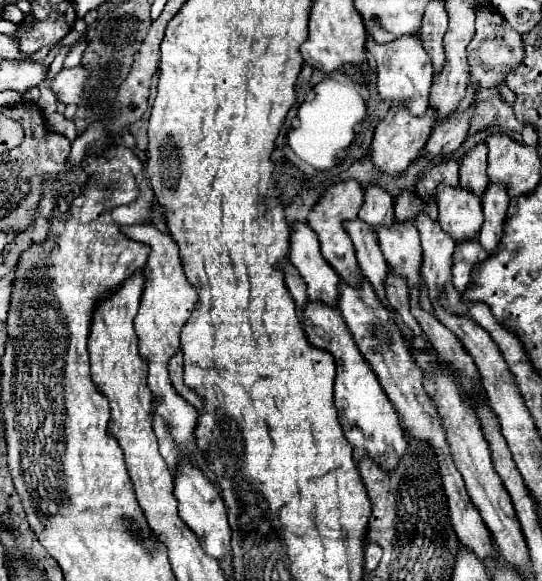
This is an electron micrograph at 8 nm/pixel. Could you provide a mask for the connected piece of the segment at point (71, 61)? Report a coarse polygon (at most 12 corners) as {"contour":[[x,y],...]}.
{"contour":[[86,43],[68,51],[64,65],[76,67],[82,59]]}

